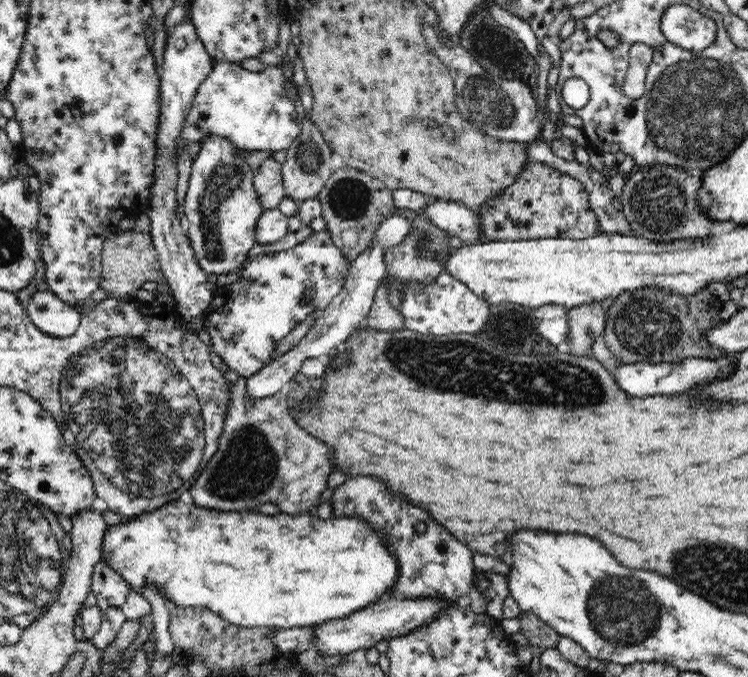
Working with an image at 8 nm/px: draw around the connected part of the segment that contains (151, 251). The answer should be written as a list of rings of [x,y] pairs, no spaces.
[[[128,230],[122,234],[110,234],[103,245],[101,254],[102,270],[100,270],[100,288],[110,296],[127,297],[138,291],[144,282],[152,282],[162,278],[158,253],[149,232]]]

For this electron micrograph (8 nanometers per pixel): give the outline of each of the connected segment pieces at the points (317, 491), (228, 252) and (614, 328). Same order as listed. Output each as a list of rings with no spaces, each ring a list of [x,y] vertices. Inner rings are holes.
[[[239,376],[231,386],[230,404],[225,412],[225,423],[218,439],[218,450],[204,469],[198,474],[196,482],[190,488],[190,494],[196,505],[221,511],[246,512],[247,509],[259,512],[258,506],[272,502],[284,514],[304,514],[320,504],[320,494],[327,488],[327,478],[335,468],[330,460],[328,448],[314,440],[306,430],[298,428],[288,406],[288,394],[285,389],[272,396],[250,399],[246,393],[246,378]]]
[[[210,135],[201,140],[201,150],[193,160],[192,175],[184,204],[185,233],[206,274],[227,274],[240,268],[254,245],[256,224],[264,213],[253,181],[254,168],[228,139]]]
[[[652,287],[621,292],[606,311],[603,341],[613,356],[624,364],[680,363],[686,358],[716,360],[729,356],[704,339],[704,334],[711,328],[711,296],[708,288],[700,289],[690,296]]]

